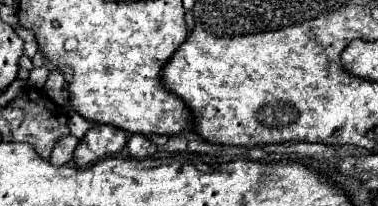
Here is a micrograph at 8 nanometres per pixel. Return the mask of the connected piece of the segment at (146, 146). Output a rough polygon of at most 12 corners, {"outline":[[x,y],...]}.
{"outline":[[131,135],[129,153],[135,159],[149,157],[157,147],[147,135]]}

